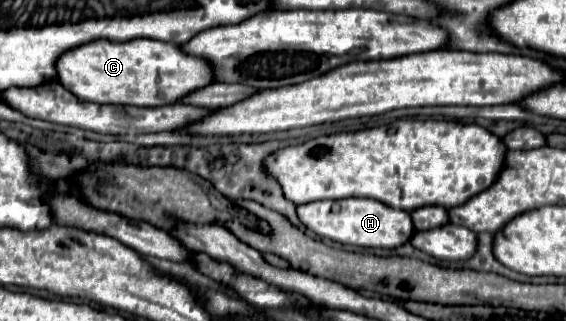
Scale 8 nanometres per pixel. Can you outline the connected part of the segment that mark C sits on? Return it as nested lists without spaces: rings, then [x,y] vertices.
[[[132,39],[126,43],[114,41],[92,41],[88,45],[76,47],[64,53],[58,59],[58,79],[60,83],[72,91],[78,99],[88,99],[92,103],[110,103],[110,105],[136,105],[136,107],[160,107],[172,105],[180,95],[188,95],[188,91],[196,91],[196,87],[206,87],[212,83],[212,67],[204,63],[204,59],[196,55],[188,55],[176,43],[150,41],[150,39]]]

